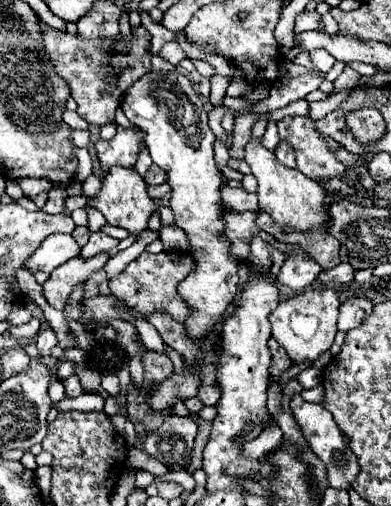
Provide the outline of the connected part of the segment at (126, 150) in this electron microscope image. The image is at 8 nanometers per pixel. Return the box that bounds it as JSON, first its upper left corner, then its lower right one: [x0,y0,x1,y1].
[96,127,144,173]

